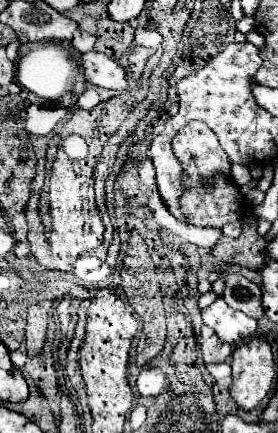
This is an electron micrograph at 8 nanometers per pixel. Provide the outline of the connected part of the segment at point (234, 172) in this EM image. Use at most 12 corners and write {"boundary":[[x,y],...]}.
{"boundary":[[231,165],[235,185],[253,181],[245,165]]}

